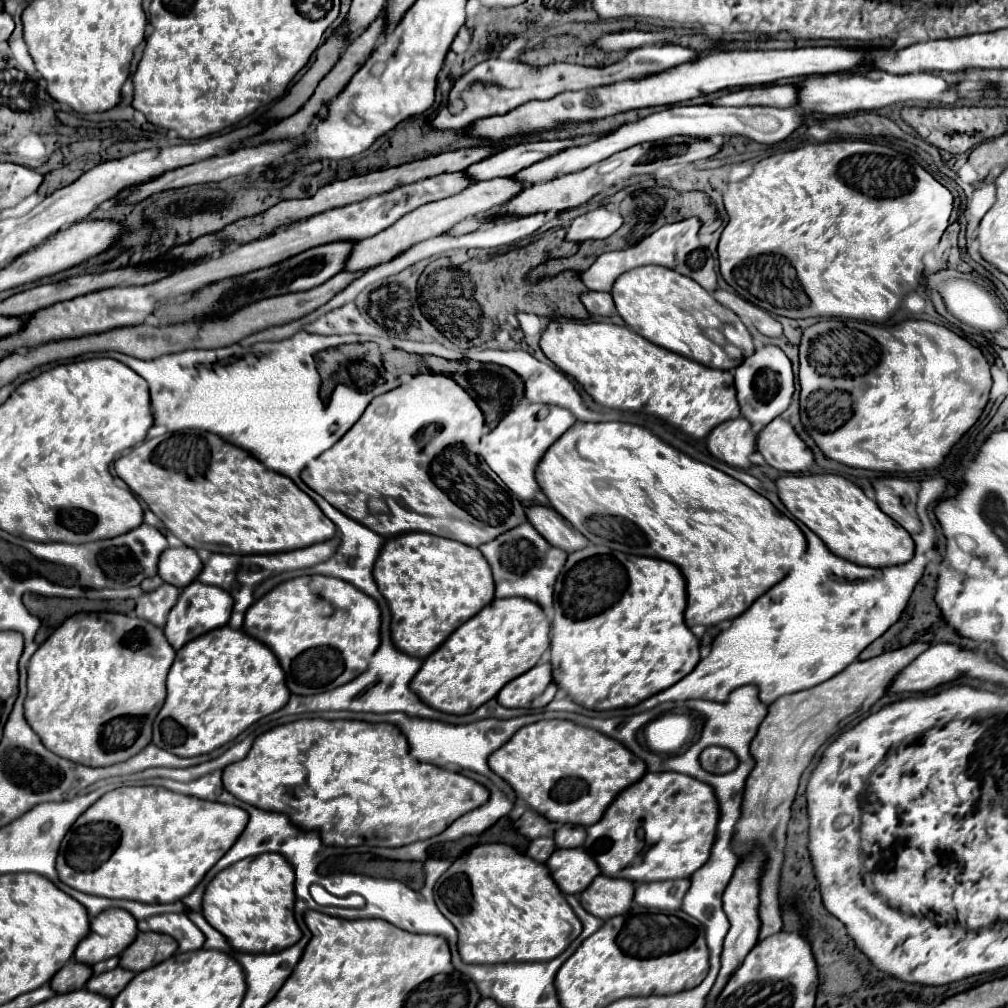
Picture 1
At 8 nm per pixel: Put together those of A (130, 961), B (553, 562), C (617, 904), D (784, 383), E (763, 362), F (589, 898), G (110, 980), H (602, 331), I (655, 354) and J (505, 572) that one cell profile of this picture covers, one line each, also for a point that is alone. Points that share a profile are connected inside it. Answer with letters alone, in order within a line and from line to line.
A
B J
C F
D E
G
H I

